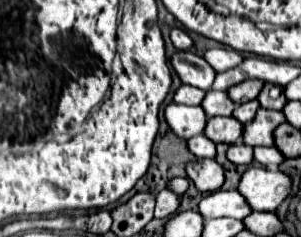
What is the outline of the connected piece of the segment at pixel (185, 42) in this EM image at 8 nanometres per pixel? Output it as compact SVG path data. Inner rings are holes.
M171 29L171 43L177 47L177 49L189 49L191 45L193 45L193 41L191 41L191 37L185 33L185 31L181 31L181 29Z

